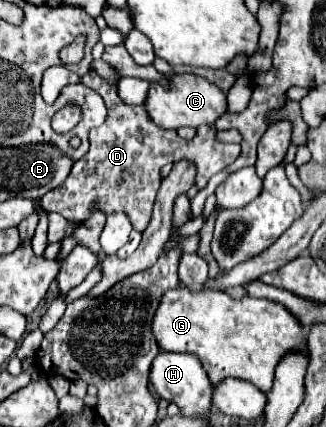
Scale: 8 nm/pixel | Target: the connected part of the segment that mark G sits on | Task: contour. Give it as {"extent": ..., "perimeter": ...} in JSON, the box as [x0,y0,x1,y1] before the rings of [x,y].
{"extent":[151,285,307,393],"perimeter":[[[181,285],[177,289],[167,291],[159,303],[159,309],[155,311],[151,327],[153,327],[153,337],[161,351],[191,353],[199,357],[211,383],[219,383],[223,377],[237,377],[237,379],[253,383],[263,393],[267,393],[273,385],[273,375],[275,375],[275,367],[279,359],[287,351],[307,349],[303,327],[287,309],[283,309],[281,303],[275,303],[269,299],[251,299],[251,297],[233,299],[229,293],[213,291],[213,289],[203,289],[199,293],[193,293]]]}

